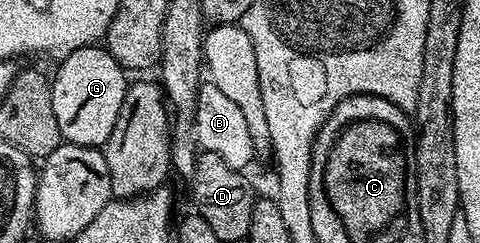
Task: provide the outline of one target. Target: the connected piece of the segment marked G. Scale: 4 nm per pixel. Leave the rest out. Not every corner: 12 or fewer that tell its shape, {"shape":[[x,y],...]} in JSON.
{"shape":[[105,47],[61,57],[52,110],[67,144],[102,148],[127,73]]}

